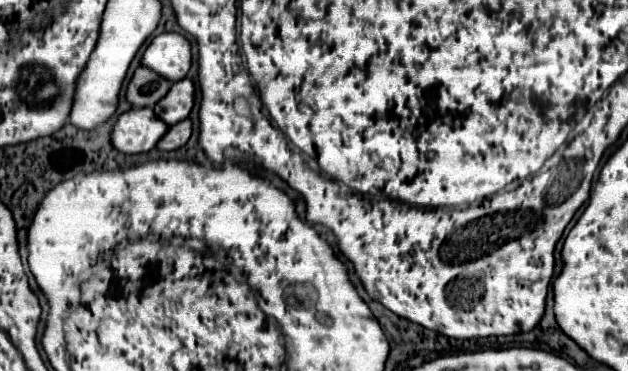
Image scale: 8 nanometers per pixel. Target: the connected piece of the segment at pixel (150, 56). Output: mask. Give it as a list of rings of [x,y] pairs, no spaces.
[[[164,32],[146,48],[142,64],[164,78],[170,78],[170,82],[182,80],[192,66],[190,42],[178,32]]]

